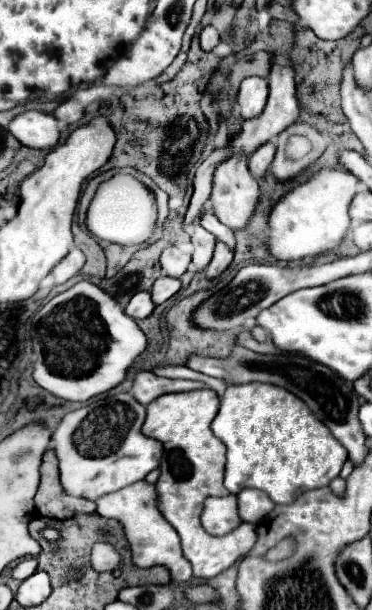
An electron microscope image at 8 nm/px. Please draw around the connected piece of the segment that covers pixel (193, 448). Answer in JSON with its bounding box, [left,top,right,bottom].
[144,390,240,578]

